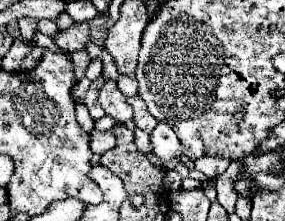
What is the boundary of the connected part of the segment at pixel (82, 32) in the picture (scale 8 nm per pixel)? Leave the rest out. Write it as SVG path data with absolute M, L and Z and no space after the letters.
M82 22L82 24L74 24L72 28L60 32L54 42L66 50L66 52L76 52L76 50L86 50L86 44L92 40L90 36L90 24Z

